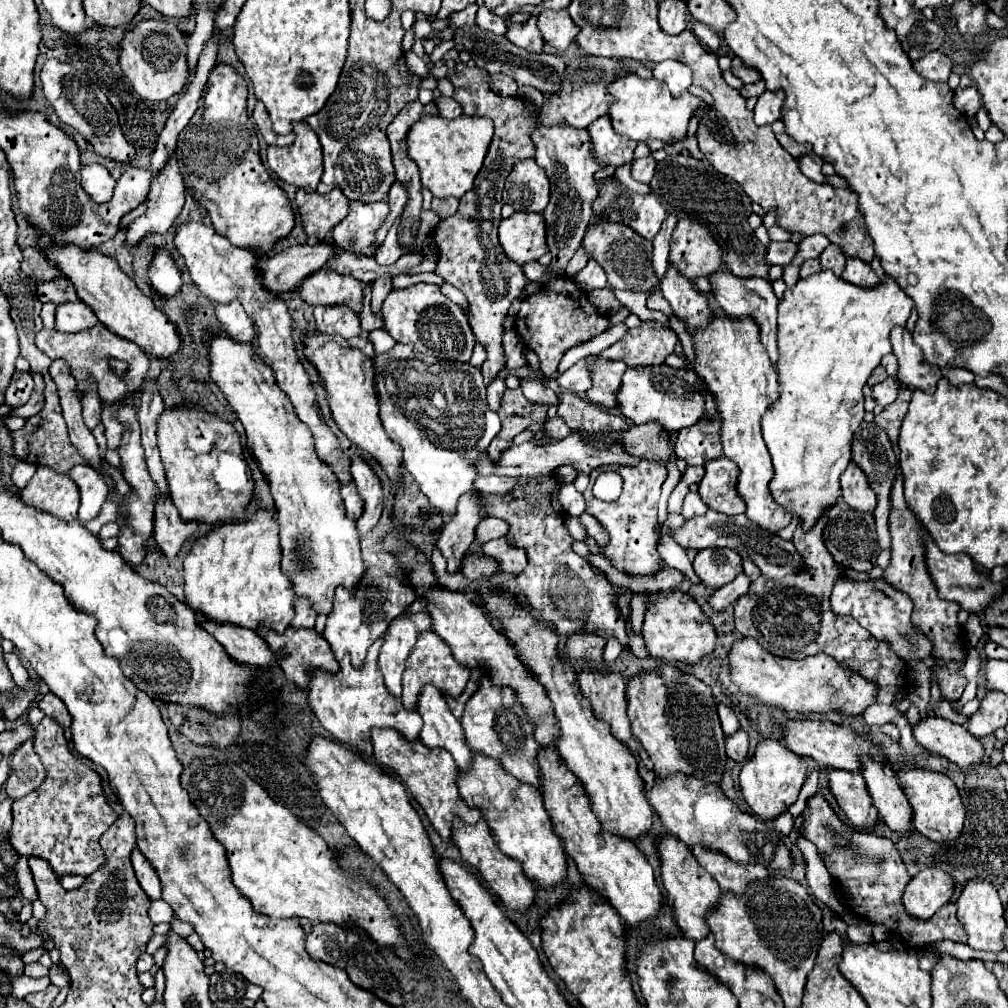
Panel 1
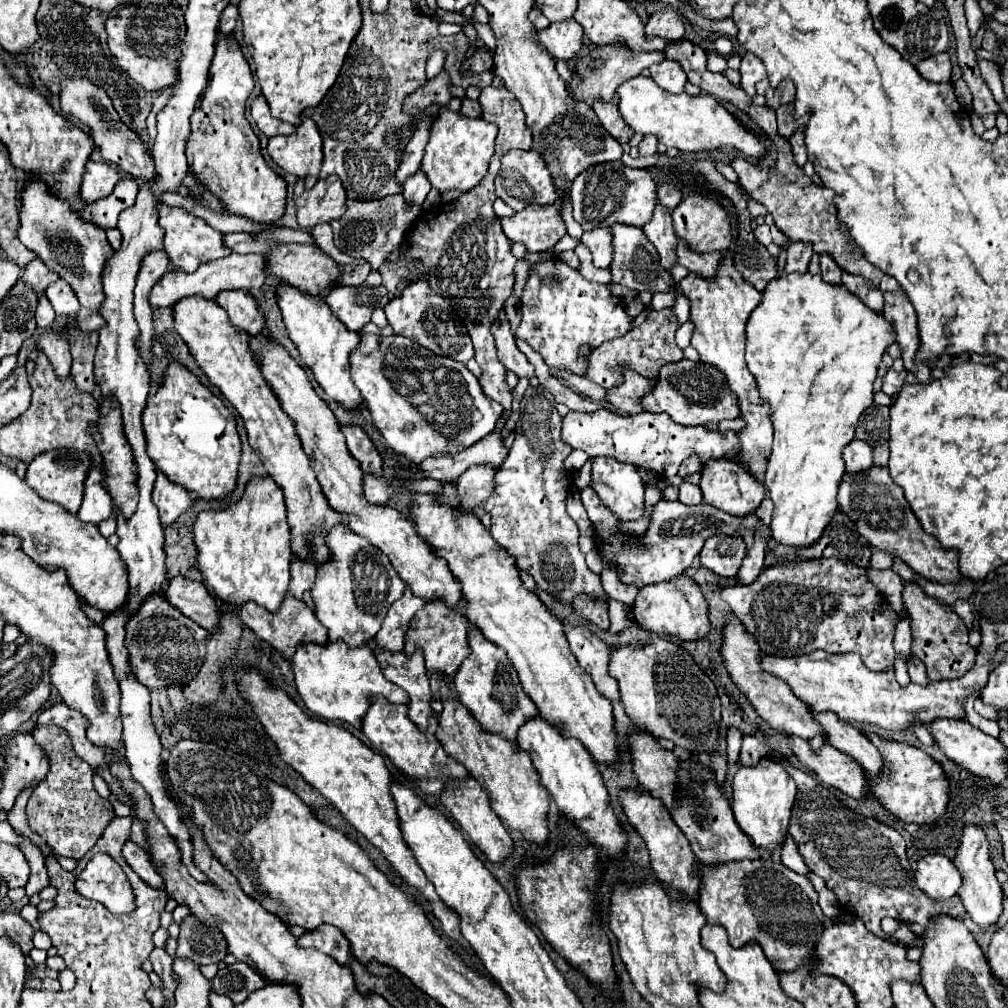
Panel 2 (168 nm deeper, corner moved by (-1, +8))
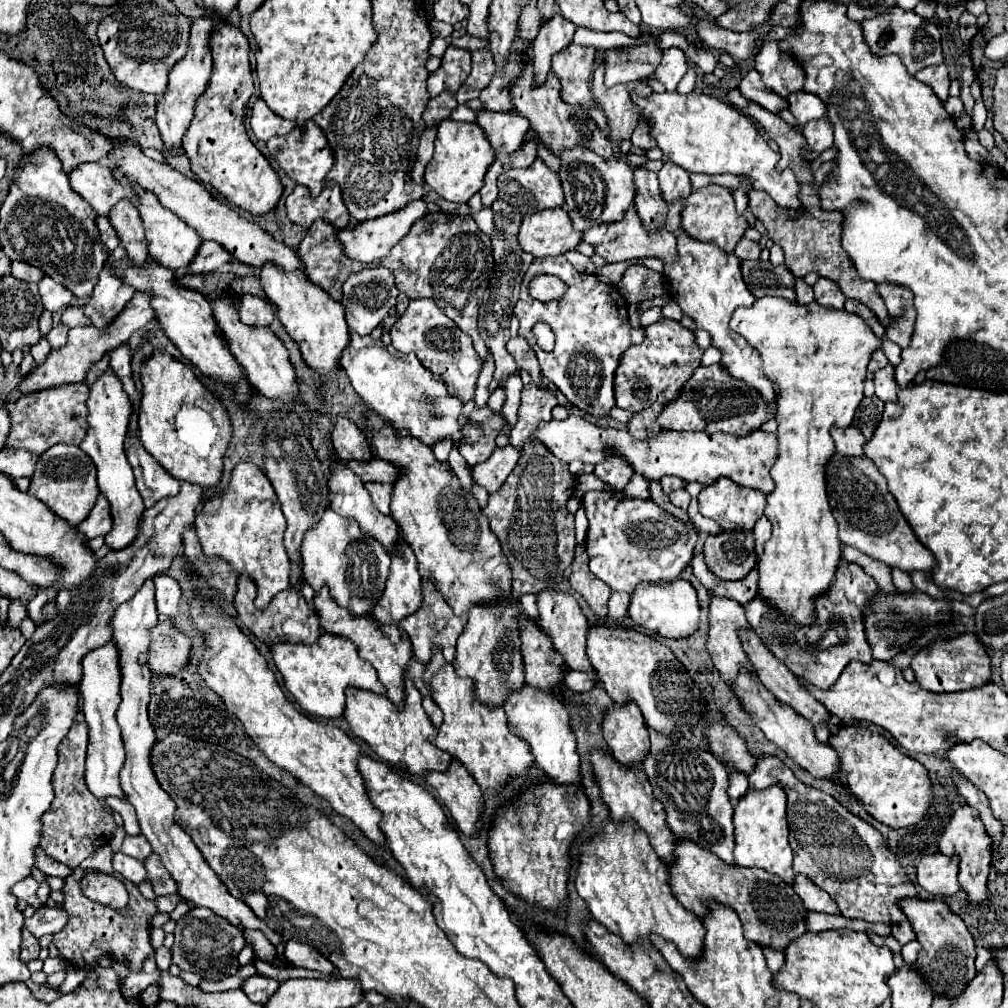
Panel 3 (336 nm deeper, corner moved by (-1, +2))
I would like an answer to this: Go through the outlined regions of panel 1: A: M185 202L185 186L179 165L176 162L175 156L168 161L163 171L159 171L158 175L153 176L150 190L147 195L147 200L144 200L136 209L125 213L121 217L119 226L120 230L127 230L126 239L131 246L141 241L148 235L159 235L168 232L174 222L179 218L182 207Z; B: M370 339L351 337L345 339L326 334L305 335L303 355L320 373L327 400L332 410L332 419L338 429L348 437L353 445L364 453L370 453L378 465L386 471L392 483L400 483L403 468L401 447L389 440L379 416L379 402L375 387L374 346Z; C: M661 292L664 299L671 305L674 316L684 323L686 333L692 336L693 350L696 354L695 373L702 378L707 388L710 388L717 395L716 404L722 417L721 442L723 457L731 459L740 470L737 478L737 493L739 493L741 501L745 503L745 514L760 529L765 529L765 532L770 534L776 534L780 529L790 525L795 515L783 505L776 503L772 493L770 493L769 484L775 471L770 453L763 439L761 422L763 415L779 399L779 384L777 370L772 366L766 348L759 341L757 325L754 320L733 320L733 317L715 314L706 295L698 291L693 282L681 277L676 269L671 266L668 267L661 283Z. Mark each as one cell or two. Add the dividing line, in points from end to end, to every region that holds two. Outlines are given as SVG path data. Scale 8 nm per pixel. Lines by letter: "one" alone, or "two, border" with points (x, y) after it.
A: two, border (147, 200), (145, 210), (127, 225), (127, 229)
B: two, border (347, 339), (346, 341), (353, 348), (359, 348), (372, 359)
C: two, border (715, 314), (705, 327), (699, 329), (692, 336)

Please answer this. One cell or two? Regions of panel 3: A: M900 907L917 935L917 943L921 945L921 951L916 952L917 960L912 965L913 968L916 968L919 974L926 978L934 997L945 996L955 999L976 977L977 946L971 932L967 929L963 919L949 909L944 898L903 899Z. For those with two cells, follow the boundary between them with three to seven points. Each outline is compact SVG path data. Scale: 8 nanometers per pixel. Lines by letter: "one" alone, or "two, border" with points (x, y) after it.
A: one

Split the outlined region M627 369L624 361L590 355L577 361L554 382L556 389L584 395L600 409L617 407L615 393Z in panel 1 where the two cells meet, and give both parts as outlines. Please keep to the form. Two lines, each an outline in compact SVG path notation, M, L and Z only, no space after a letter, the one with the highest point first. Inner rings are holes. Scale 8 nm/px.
M590 355L587 360L591 386L584 393L588 402L594 403L600 409L617 407L615 393L621 385L621 377L627 369L624 361L612 358Z
M582 359L562 373L554 382L556 389L574 391L575 394L584 395L591 386L591 377L587 367L587 360Z

